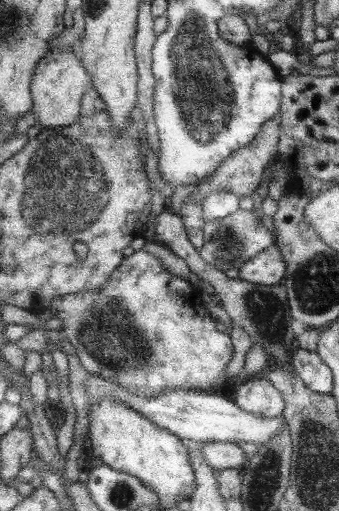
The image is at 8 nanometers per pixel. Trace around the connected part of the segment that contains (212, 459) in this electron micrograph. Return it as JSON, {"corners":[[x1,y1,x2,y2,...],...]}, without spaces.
{"corners":[[207,442,202,450,207,462,216,469,244,470,251,457,233,442]]}

